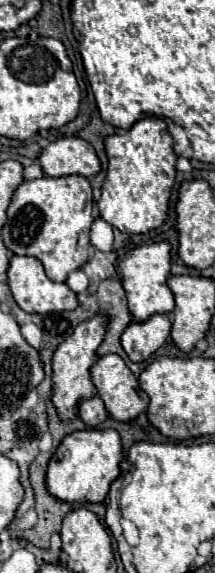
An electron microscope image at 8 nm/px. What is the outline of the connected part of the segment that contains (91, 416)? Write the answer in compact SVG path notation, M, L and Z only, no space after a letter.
M93 397L93 399L83 401L83 405L79 407L79 417L89 427L101 425L107 419L107 411L105 411L103 401L99 397Z

